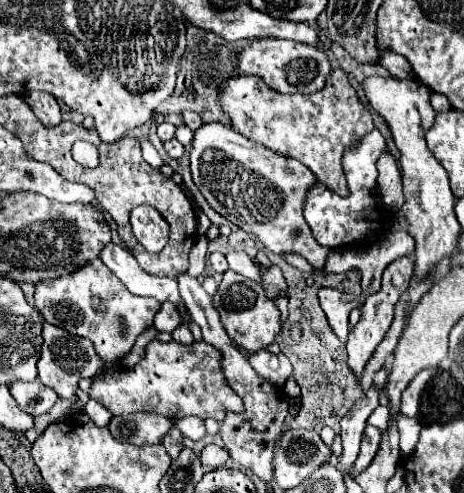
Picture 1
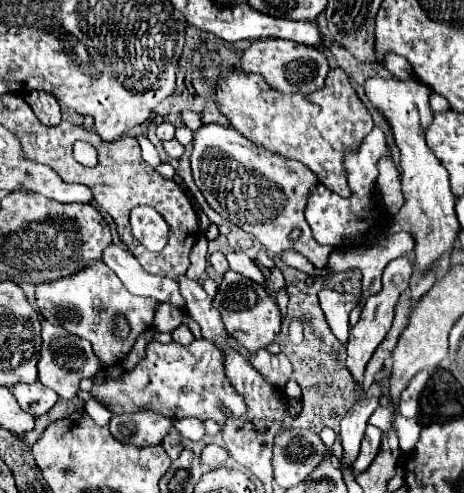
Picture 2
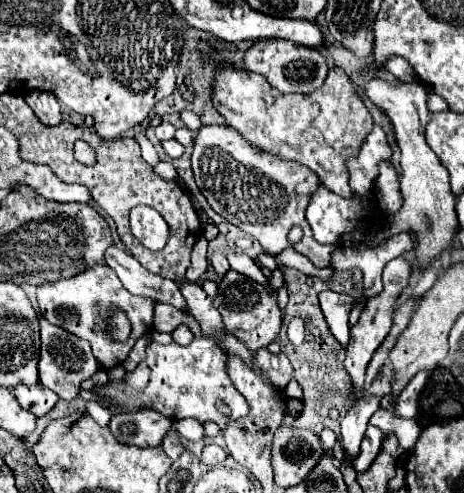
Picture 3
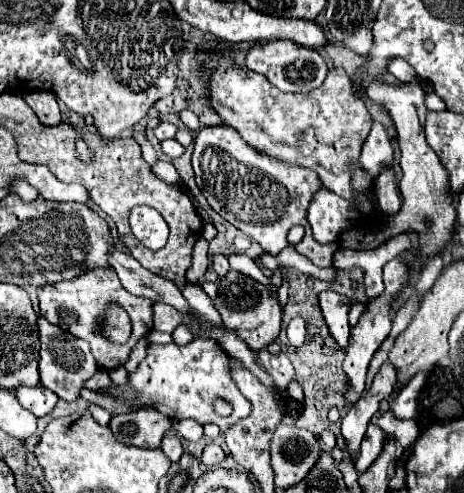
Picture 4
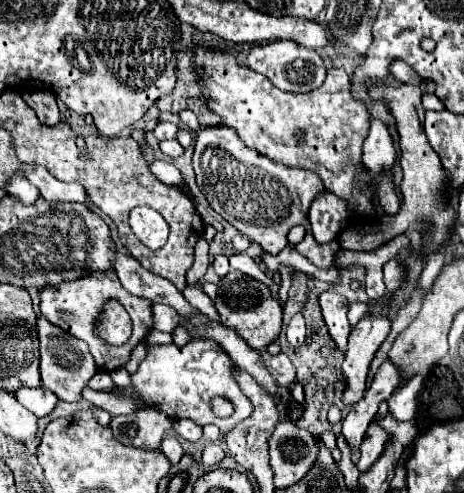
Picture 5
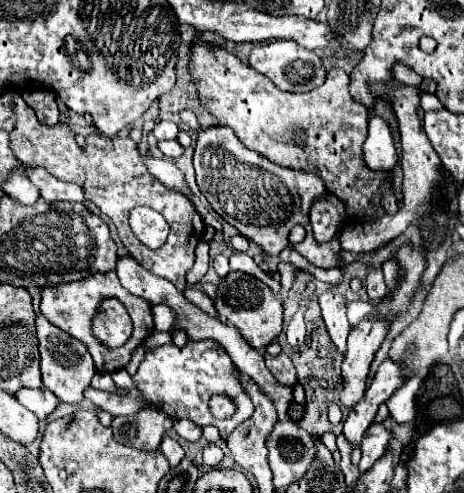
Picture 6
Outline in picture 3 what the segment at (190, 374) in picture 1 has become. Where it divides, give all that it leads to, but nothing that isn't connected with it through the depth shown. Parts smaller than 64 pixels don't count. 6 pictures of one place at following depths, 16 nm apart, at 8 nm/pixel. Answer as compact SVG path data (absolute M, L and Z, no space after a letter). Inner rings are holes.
M204 336L194 338L188 346L172 344L156 344L150 342L146 348L146 358L138 364L134 372L126 374L124 384L110 382L104 388L96 388L94 392L100 396L106 396L114 402L120 402L128 408L128 412L140 410L140 408L152 408L170 420L180 418L194 418L202 424L216 422L220 430L224 424L228 424L228 418L222 414L216 414L214 402L224 400L232 408L232 420L240 420L240 416L248 414L248 402L240 392L236 392L236 386L232 386L232 380L228 380L228 356L226 352L214 342Z

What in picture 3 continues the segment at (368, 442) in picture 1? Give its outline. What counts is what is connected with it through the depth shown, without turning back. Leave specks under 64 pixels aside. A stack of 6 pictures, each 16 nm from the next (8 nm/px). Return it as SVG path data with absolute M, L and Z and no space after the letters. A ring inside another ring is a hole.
M370 424L362 440L362 446L360 446L360 456L354 460L356 472L364 472L366 468L370 468L372 460L376 460L376 456L380 454L382 442L384 442L384 432L378 426Z

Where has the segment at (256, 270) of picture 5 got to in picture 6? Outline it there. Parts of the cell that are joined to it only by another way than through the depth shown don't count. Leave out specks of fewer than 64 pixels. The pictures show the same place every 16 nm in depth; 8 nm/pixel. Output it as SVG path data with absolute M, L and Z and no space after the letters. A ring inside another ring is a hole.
M244 252L230 256L230 268L232 268L232 270L240 270L240 272L250 272L252 276L260 278L262 282L266 282L266 280L270 278L256 262L254 262L248 254L244 254Z

